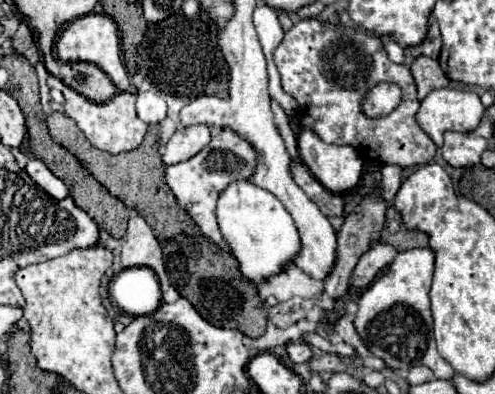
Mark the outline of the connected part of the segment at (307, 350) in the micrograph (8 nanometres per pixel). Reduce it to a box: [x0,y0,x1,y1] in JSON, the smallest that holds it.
[287,343,313,363]

